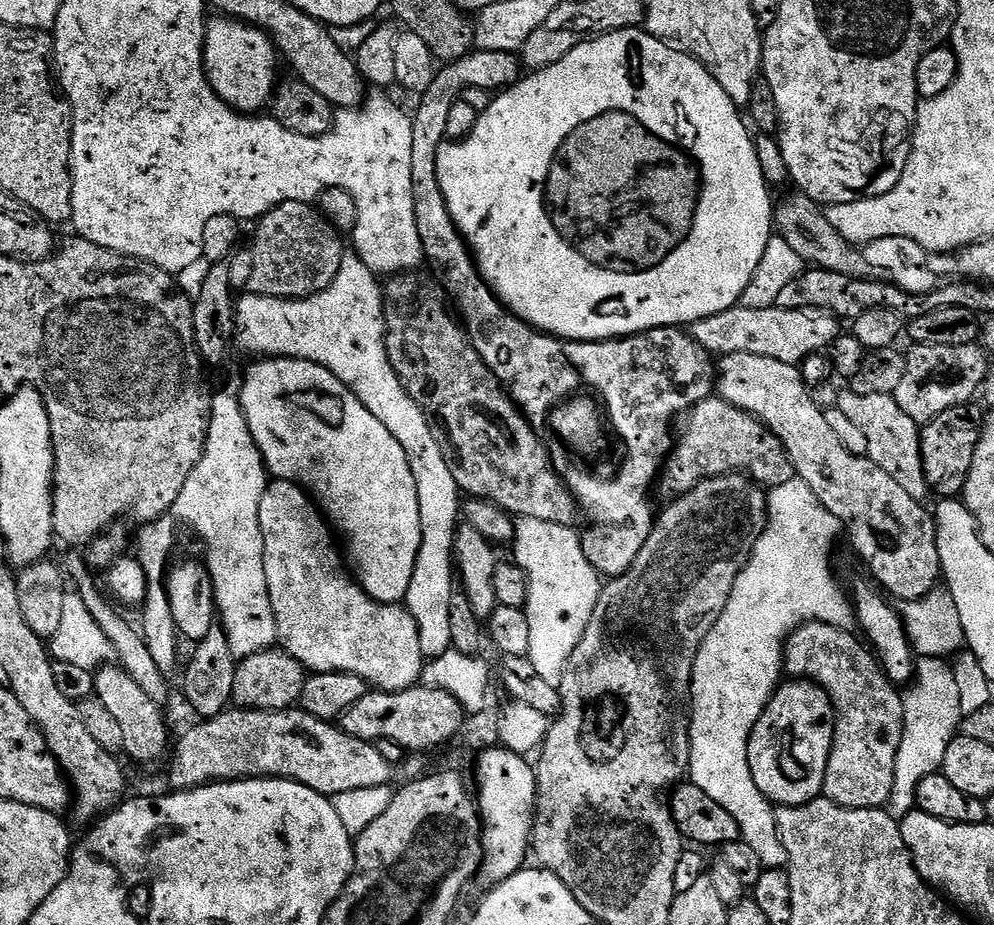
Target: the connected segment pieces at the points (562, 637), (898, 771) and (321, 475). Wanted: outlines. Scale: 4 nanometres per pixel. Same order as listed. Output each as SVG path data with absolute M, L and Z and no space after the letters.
M519 517L515 521L516 556L514 563L526 574L528 579L528 603L526 611L530 622L530 650L527 657L534 665L539 676L550 685L557 687L564 676L565 666L585 634L586 626L593 617L597 606L602 577L586 562L586 554L580 545L581 533L575 527L567 528L554 522L542 522L539 518Z
M920 657L914 676L913 684L903 693L902 742L895 759L894 790L888 803L888 811L898 821L903 821L915 809L917 788L921 781L935 775L943 767L946 746L957 735L963 720L958 682L947 661Z
M289 356L257 361L244 385L238 388L238 395L269 477L289 480L311 493L329 525L344 535L346 564L360 589L380 604L400 604L410 588L420 549L418 490L406 450L402 450L398 438L326 366Z

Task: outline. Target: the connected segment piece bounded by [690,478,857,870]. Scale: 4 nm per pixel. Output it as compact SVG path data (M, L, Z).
M797 478L790 482L782 482L782 486L771 489L768 492L768 529L764 531L762 538L758 538L752 556L746 562L744 569L738 574L738 578L734 582L734 590L730 590L730 602L726 602L726 610L722 610L718 622L714 622L710 634L706 634L706 638L696 655L696 665L692 671L692 702L690 705L690 719L692 721L691 783L698 785L702 790L706 790L706 794L710 794L710 798L714 798L714 802L718 802L718 806L730 810L734 822L738 822L741 837L747 844L754 846L754 854L760 856L760 861L768 870L783 869L787 865L788 855L786 854L786 846L782 846L780 841L773 805L760 793L754 778L750 774L748 743L758 718L764 712L764 707L770 703L778 685L781 683L784 667L784 645L788 643L788 637L804 624L829 624L835 628L847 628L849 630L857 627L856 614L849 593L840 589L840 584L836 581L835 574L832 573L832 547L835 546L836 539L841 539L841 536L842 529L838 518L834 518L834 514L830 514L830 510L826 510L826 506L822 506L822 502L818 502L818 494L814 494L814 490L810 490L810 486L806 486L806 482Z

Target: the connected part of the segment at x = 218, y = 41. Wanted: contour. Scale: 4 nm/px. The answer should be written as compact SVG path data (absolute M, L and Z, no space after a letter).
M223 14L217 20L209 19L204 30L204 73L218 95L236 112L256 114L269 107L270 101L278 87L276 80L276 60L278 53L272 39L253 24L234 20Z

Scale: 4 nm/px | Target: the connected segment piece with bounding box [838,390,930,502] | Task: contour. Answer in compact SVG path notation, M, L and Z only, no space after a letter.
M845 390L838 400L838 406L846 418L852 419L855 424L862 429L862 434L866 434L866 450L868 459L873 460L910 498L924 502L930 496L928 479L922 466L920 457L920 430L921 425L916 423L902 406L898 406L895 395L886 394L858 394L851 390Z

